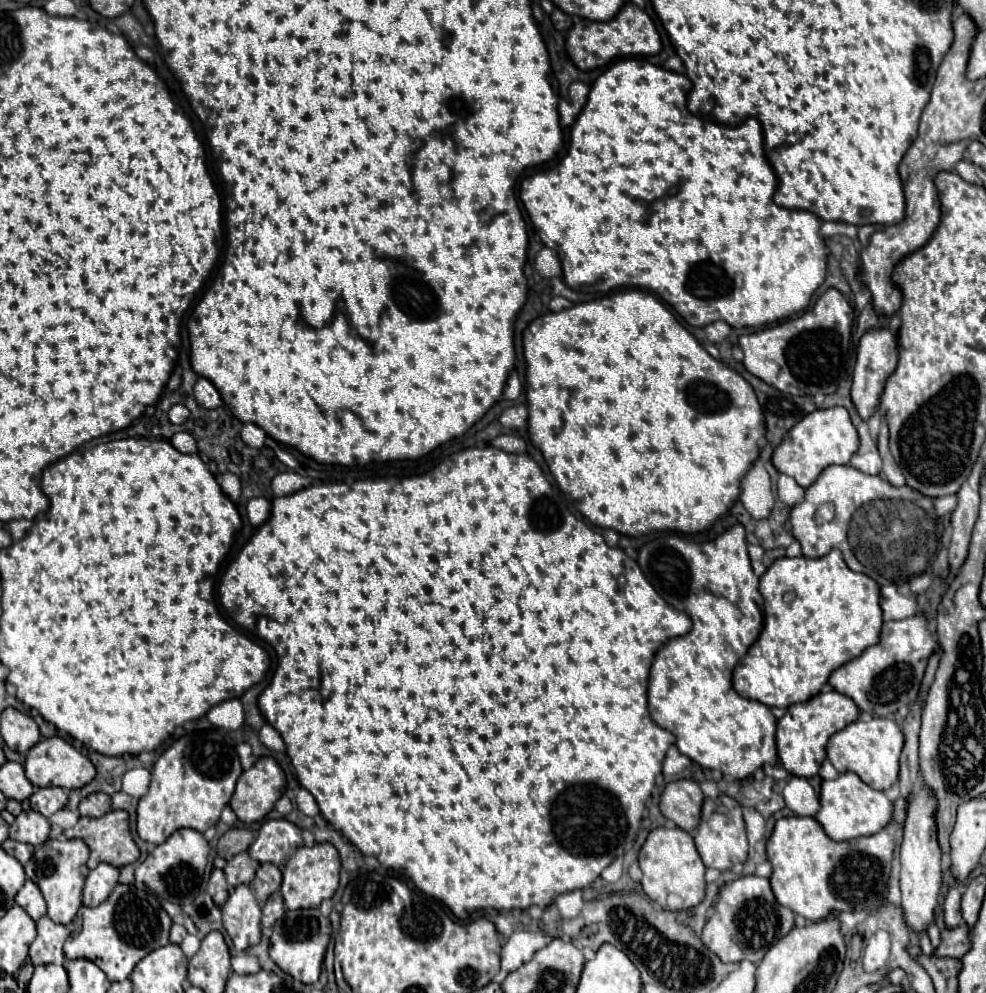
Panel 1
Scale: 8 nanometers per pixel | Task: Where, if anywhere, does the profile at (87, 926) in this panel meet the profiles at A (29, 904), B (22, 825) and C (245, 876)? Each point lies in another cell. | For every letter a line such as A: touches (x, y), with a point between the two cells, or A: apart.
A: apart
B: apart
C: apart

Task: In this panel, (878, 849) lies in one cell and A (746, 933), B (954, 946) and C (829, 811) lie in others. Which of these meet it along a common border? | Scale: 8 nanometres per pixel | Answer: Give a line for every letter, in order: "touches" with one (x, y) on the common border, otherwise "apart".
A: touches (779, 902)
B: apart
C: touches (849, 839)

